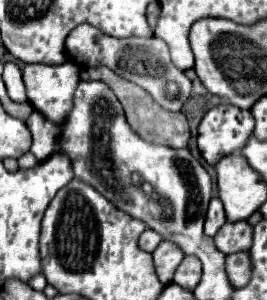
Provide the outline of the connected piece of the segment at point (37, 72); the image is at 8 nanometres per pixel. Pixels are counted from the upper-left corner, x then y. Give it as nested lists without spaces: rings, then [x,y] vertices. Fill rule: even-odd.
[[[70,60],[64,64],[26,64],[22,76],[32,106],[48,120],[62,124],[72,110],[80,68]]]

